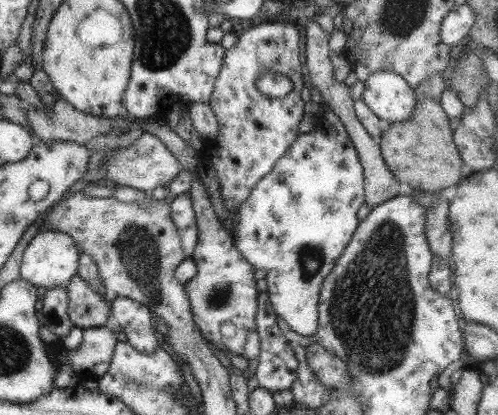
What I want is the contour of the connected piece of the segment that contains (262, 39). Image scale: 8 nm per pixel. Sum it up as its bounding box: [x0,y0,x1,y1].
[207,22,305,209]

